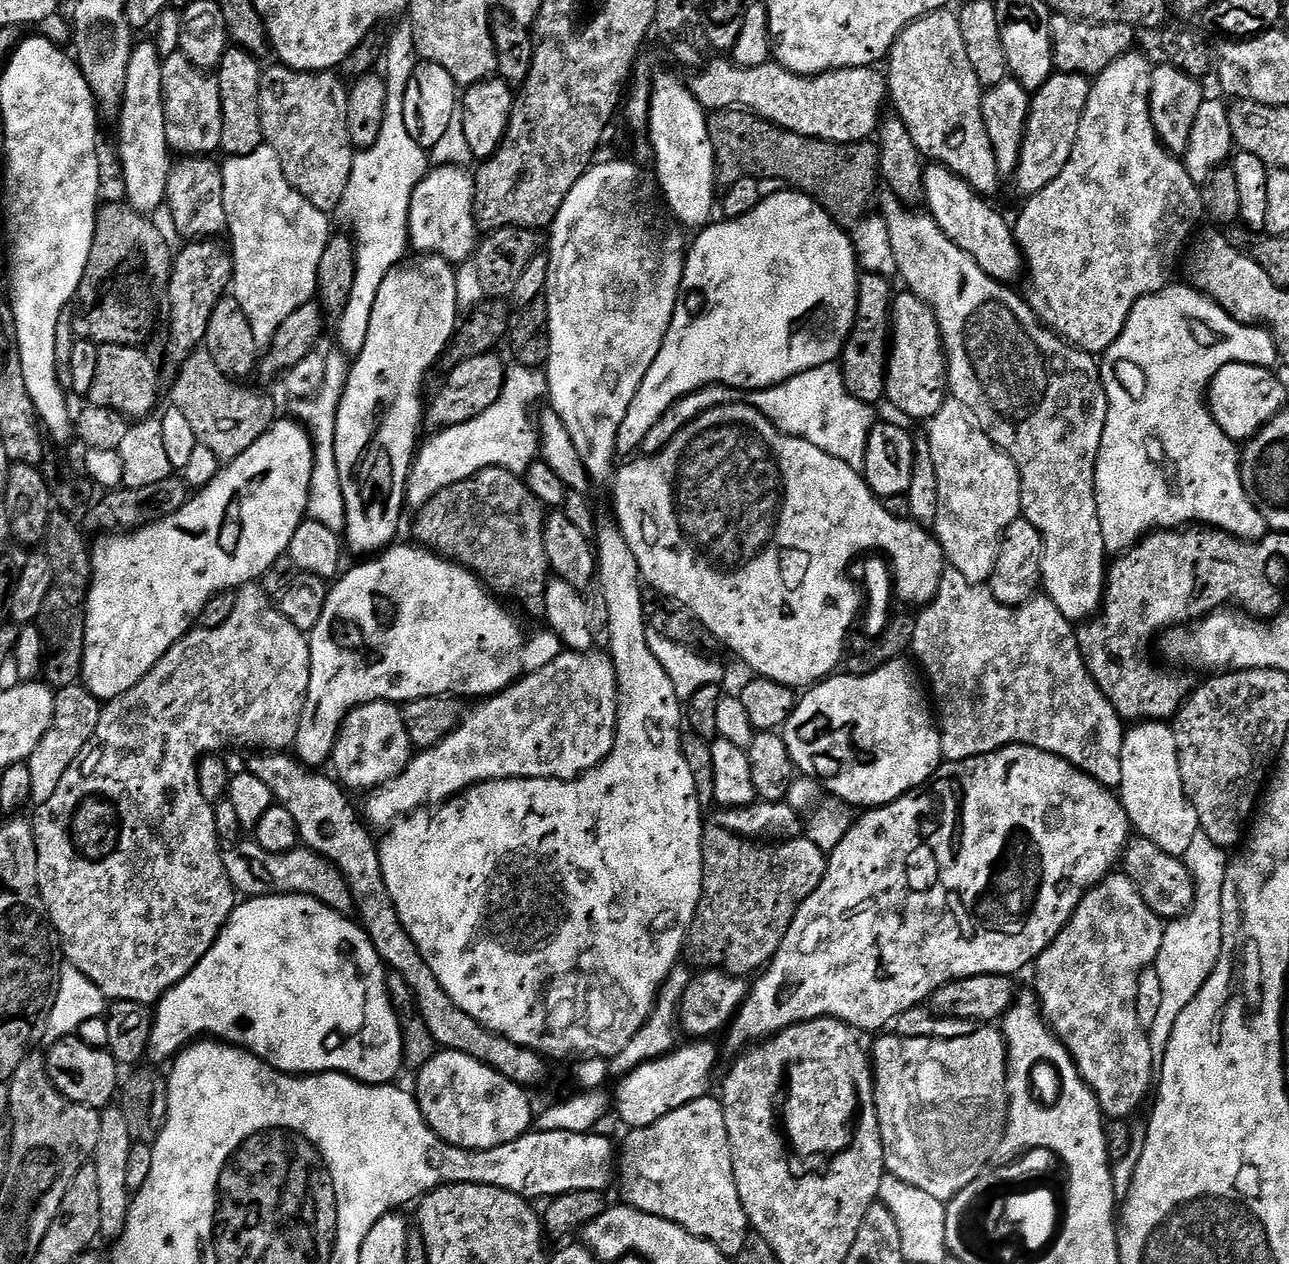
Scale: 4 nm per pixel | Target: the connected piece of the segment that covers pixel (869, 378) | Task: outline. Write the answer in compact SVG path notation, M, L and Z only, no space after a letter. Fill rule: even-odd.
M864 272L863 275L859 277L858 287L856 289L856 321L852 324L852 332L848 336L848 341L844 343L844 351L842 353L842 359L839 361L840 372L844 375L844 381L846 382L846 390L854 398L858 398L863 404L871 404L873 406L879 405L879 400L883 401L885 399L886 393L884 391L884 380L888 376L888 354L890 351L890 329L892 327L892 301L894 299L894 291L888 285L889 277L887 275L878 272Z

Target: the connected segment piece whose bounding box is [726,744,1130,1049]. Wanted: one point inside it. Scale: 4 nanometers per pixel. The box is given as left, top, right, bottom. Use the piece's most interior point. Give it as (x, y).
(974, 874)

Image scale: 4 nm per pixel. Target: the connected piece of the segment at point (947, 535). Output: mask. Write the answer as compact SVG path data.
M951 398L945 399L944 405L927 421L926 439L930 446L930 454L934 458L934 470L938 474L938 518L934 525L934 535L944 552L945 561L962 578L971 584L987 585L992 577L996 559L1000 553L1000 541L1010 522L1021 519L1022 482L1020 471L1003 448L999 448L984 433L978 418L974 418L974 410L970 406L962 406L962 402Z

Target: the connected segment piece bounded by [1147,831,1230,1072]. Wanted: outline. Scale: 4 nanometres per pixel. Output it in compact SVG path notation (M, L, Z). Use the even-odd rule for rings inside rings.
M1199 831L1182 858L1196 884L1196 896L1192 907L1183 916L1165 925L1162 946L1154 965L1158 978L1161 979L1162 998L1157 1001L1158 1010L1152 1024L1149 1023L1147 1033L1153 1069L1158 1072L1164 1068L1166 1050L1178 1018L1200 992L1200 988L1217 966L1219 956L1226 952L1222 926L1222 890L1230 863L1229 853L1214 846L1214 842Z

